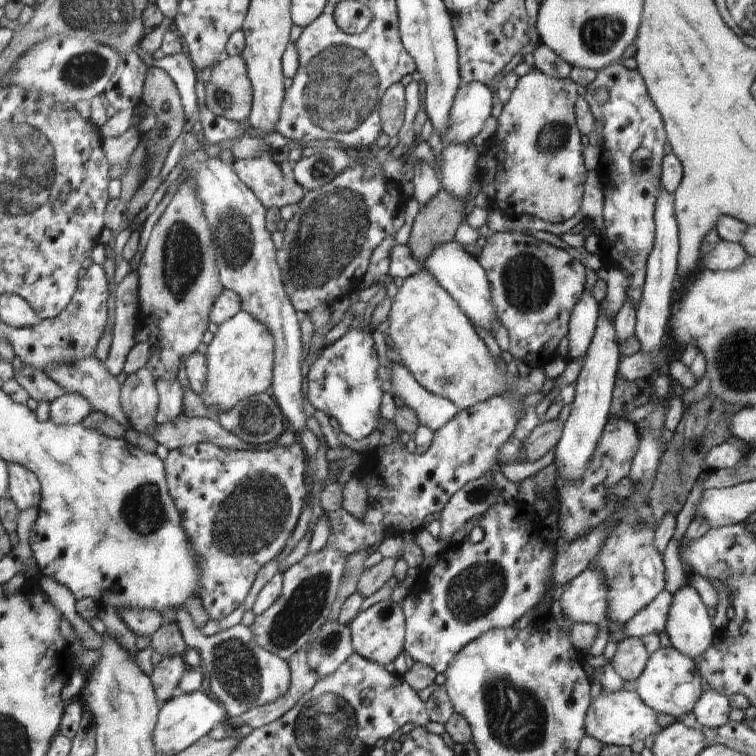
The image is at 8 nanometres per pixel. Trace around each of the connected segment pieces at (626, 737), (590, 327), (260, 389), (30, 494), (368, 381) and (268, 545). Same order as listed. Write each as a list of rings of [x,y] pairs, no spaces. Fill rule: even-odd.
[[[618,690],[616,692],[602,692],[600,696],[592,700],[596,708],[592,708],[592,716],[588,716],[588,737],[596,738],[604,744],[616,744],[618,746],[638,747],[648,736],[656,737],[660,728],[659,713],[650,708],[636,691]]]
[[[582,292],[570,316],[567,359],[578,360],[584,357],[590,342],[592,342],[592,336],[594,336],[596,322],[598,322],[600,314],[599,302],[595,301],[592,292]]]
[[[240,311],[218,326],[218,330],[213,334],[213,339],[209,345],[208,354],[204,356],[209,368],[208,384],[206,384],[206,392],[200,396],[204,398],[204,402],[210,408],[210,418],[218,420],[218,416],[222,412],[230,411],[240,400],[264,393],[270,388],[275,368],[275,340],[272,340],[268,328],[262,322],[258,322],[248,312]]]
[[[18,462],[10,464],[10,496],[22,510],[30,510],[36,504],[42,504],[43,484],[40,477],[30,468]]]
[[[359,328],[350,330],[320,352],[306,376],[306,399],[316,410],[336,418],[340,430],[354,441],[366,438],[378,426],[382,406],[382,382],[376,376],[378,356],[372,334]]]
[[[299,441],[289,446],[276,443],[266,451],[230,450],[200,443],[170,451],[165,463],[170,492],[184,517],[184,528],[196,552],[196,564],[200,560],[202,566],[202,584],[197,596],[202,599],[210,619],[220,622],[244,602],[258,570],[284,553],[286,540],[306,506],[306,456]]]

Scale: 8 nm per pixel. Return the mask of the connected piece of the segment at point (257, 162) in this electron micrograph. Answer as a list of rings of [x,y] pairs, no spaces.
[[[274,155],[235,159],[233,168],[238,178],[254,191],[265,209],[280,209],[290,204],[296,206],[304,198],[305,190],[291,175],[280,170]]]

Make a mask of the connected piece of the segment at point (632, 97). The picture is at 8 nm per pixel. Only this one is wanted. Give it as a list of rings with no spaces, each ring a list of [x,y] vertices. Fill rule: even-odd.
[[[622,62],[612,64],[611,67],[597,71],[596,78],[586,86],[586,93],[582,96],[592,111],[596,119],[603,121],[601,154],[597,165],[596,173],[602,184],[604,192],[603,217],[604,230],[606,230],[606,243],[610,244],[614,256],[626,256],[620,269],[628,268],[628,288],[627,300],[630,304],[638,306],[643,298],[643,287],[646,283],[646,258],[652,252],[654,244],[654,200],[660,196],[660,185],[662,179],[662,168],[664,158],[664,140],[666,131],[662,115],[648,94],[648,89],[642,80],[642,75],[638,69],[628,69]],[[598,88],[608,90],[608,101],[606,104],[598,104],[594,99],[594,92]]]

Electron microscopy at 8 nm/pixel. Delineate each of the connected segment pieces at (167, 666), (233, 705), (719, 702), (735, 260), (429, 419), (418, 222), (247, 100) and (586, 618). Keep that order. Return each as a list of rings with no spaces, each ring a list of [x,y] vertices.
[[[163,656],[151,676],[161,702],[167,703],[174,698],[176,690],[180,688],[182,676],[189,669],[184,656]]]
[[[186,607],[177,609],[175,621],[180,625],[189,648],[200,651],[202,664],[209,675],[211,695],[216,696],[216,700],[224,706],[228,717],[244,715],[252,707],[272,704],[290,690],[291,668],[288,668],[288,662],[283,657],[264,650],[256,642],[248,625],[238,623],[209,637],[198,628],[196,620],[192,619],[192,614]]]
[[[708,688],[703,691],[699,702],[692,708],[692,714],[704,728],[720,728],[729,721],[730,702],[728,697],[722,696],[720,692]]]
[[[720,239],[710,254],[700,256],[700,263],[713,271],[736,270],[748,255],[740,243]]]
[[[392,357],[390,366],[388,382],[389,388],[393,388],[393,396],[399,397],[405,407],[416,412],[416,418],[422,426],[428,426],[432,432],[436,432],[458,414],[459,408],[451,400],[424,390],[398,360]]]
[[[444,188],[419,208],[407,245],[422,266],[438,244],[454,241],[454,234],[464,220],[464,208],[466,202],[458,200],[454,194],[450,196]]]
[[[242,55],[221,60],[212,68],[207,85],[206,105],[216,116],[246,124],[252,109],[251,80],[248,80],[247,64]]]
[[[589,566],[568,582],[560,598],[562,615],[573,623],[602,624],[608,619],[608,589],[604,578]]]

